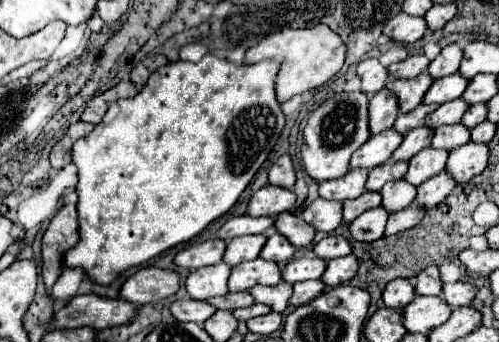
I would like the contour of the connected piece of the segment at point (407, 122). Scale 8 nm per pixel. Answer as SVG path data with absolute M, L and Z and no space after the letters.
M419 105L417 109L413 109L413 113L405 113L405 115L401 113L401 115L397 117L393 129L395 129L397 133L401 133L401 135L407 135L411 129L419 127L421 121L425 119L425 115L433 113L433 109L437 109L437 105Z

